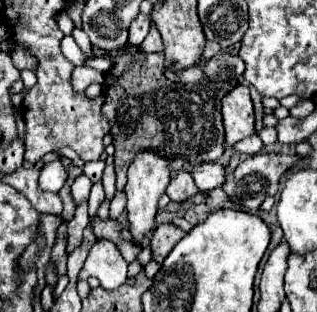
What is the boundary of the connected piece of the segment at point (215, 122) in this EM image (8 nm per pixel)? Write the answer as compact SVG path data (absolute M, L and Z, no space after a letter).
M126 43L122 49L114 51L104 51L104 49L94 49L92 53L106 53L106 57L112 59L112 67L104 73L104 95L106 103L102 105L102 115L110 125L110 135L112 143L116 147L114 153L114 165L116 165L116 189L124 189L126 185L126 169L130 167L130 161L140 153L142 149L158 149L170 163L190 163L190 165L200 165L200 163L212 163L222 157L224 153L224 125L222 125L222 107L220 101L222 97L232 91L238 85L238 77L244 73L244 61L238 55L232 53L218 53L208 60L203 71L205 79L198 85L186 85L186 83L172 83L164 75L164 53L154 53L146 55L138 47Z

